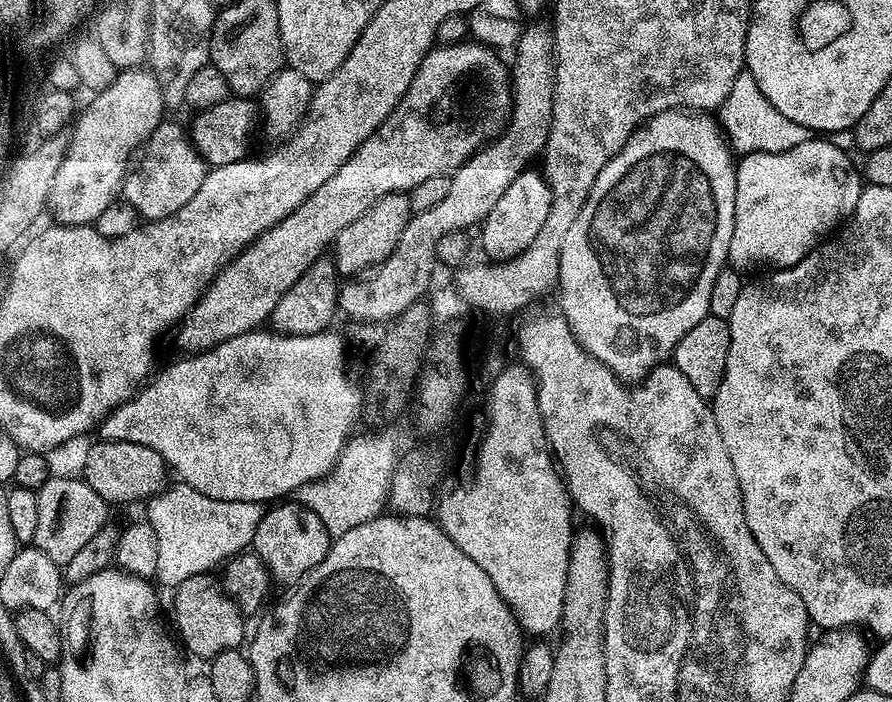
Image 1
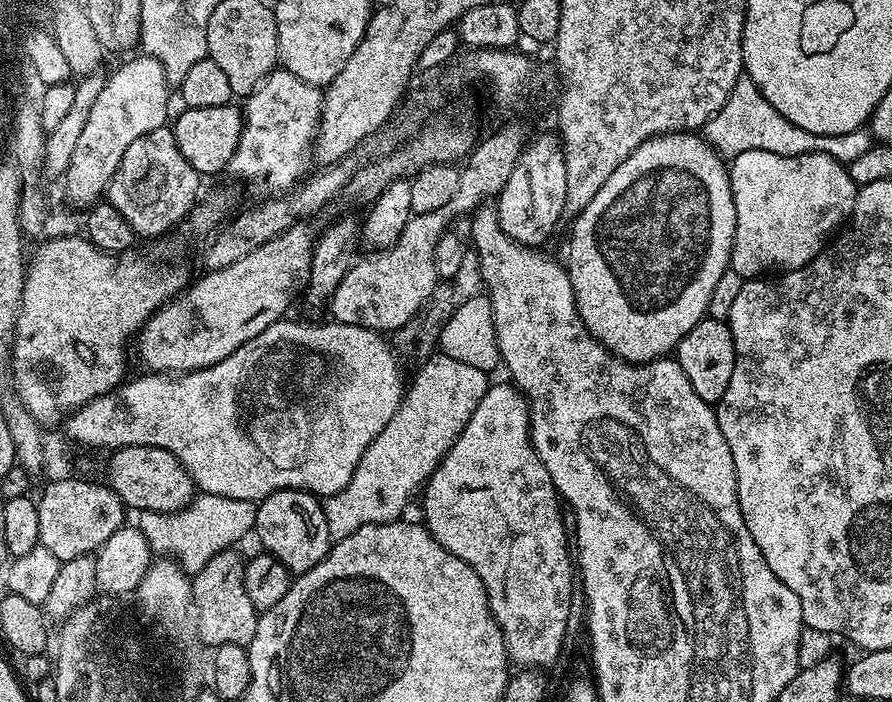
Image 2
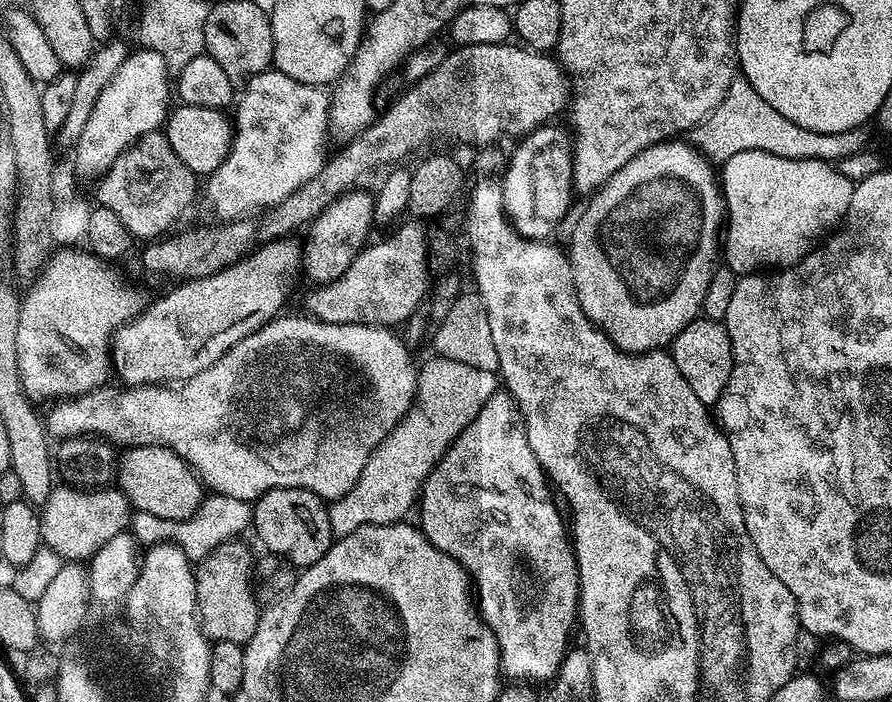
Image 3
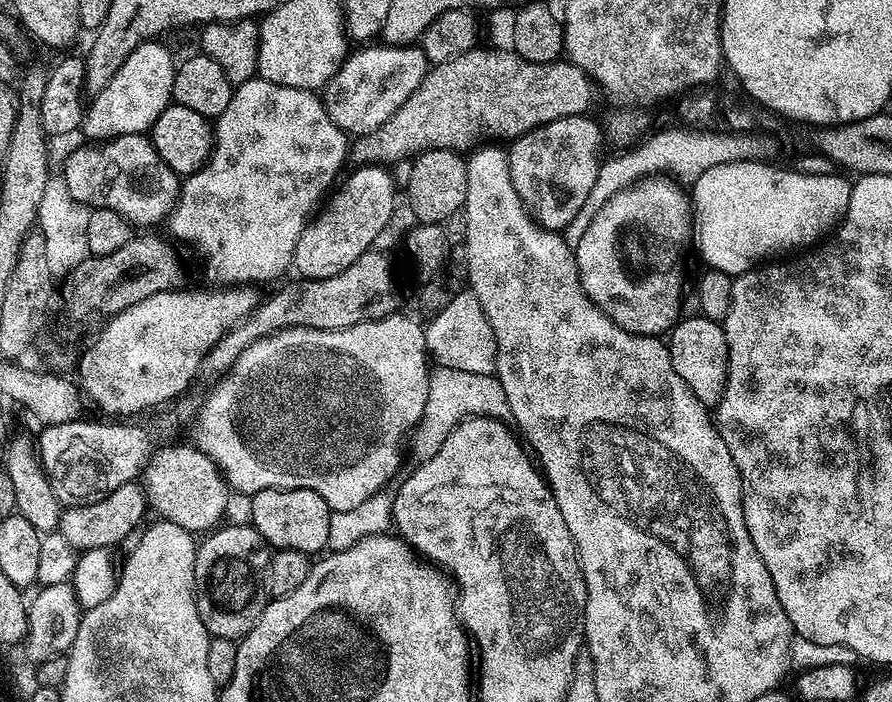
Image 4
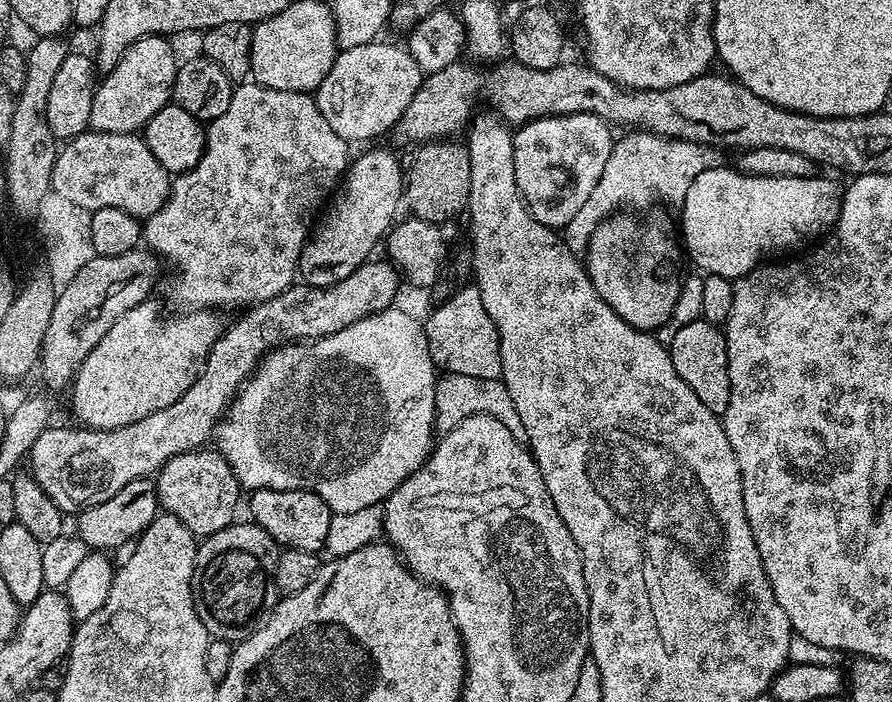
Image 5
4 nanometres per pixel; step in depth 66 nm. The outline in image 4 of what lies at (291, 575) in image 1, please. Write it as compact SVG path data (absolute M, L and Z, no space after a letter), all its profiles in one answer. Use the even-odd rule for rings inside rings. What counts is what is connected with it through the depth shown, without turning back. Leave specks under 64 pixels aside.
M267 488L261 492L251 493L252 520L251 527L262 534L264 543L273 549L298 550L315 554L323 553L330 538L330 518L332 512L328 503L314 490L305 488Z

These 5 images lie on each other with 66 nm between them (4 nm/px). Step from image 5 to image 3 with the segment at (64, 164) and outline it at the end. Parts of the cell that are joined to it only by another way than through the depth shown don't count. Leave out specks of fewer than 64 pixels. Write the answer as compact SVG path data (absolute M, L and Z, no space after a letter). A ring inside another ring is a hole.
M160 130L140 136L97 180L100 181L96 184L95 203L106 210L114 210L132 237L140 239L141 236L144 242L175 229L176 219L198 196L198 177L174 154L167 135Z

